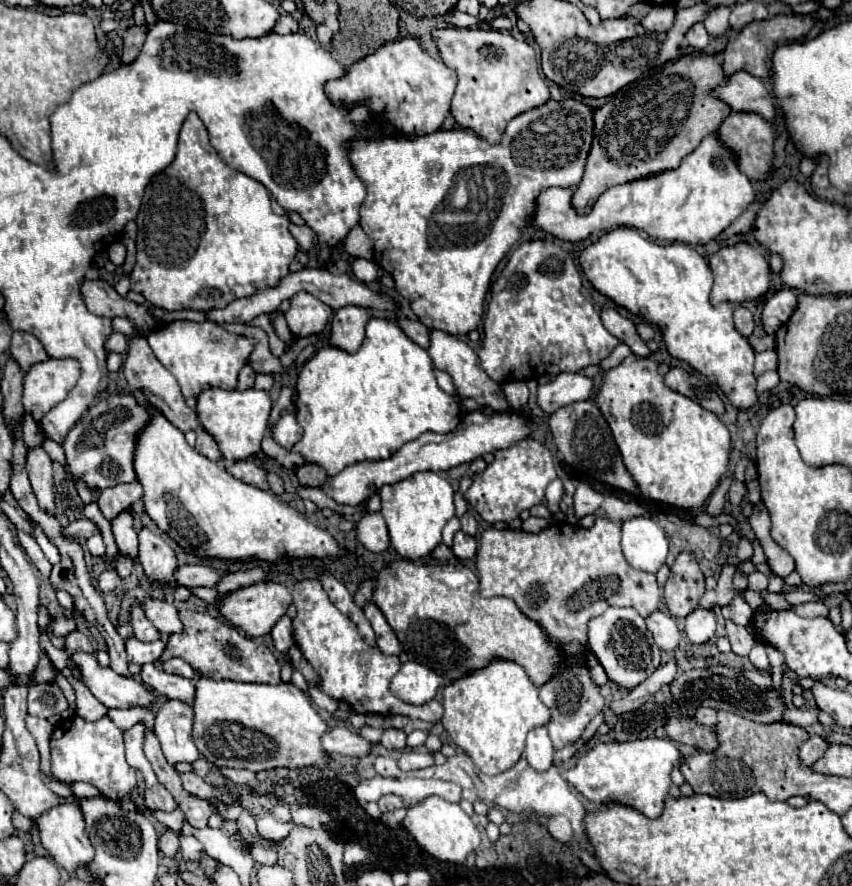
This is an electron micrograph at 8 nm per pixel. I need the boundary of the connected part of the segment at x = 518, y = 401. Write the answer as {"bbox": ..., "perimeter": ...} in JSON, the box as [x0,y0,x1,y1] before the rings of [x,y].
{"bbox":[503,380,529,406],"perimeter":[[[515,380],[515,382],[505,382],[503,384],[505,398],[509,398],[511,406],[525,406],[529,400],[529,388],[525,382]]]}

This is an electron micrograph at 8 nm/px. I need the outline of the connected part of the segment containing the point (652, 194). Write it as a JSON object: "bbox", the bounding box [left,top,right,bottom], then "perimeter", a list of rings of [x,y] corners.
{"bbox":[529,134,755,244],"perimeter":[[[717,134],[707,136],[699,148],[687,154],[679,168],[665,170],[647,178],[637,178],[605,190],[589,212],[577,212],[571,204],[575,188],[547,188],[537,196],[535,214],[529,226],[545,230],[567,242],[581,242],[595,232],[615,228],[639,228],[655,240],[707,244],[737,220],[753,202],[755,192],[737,166],[737,154],[725,146]]]}

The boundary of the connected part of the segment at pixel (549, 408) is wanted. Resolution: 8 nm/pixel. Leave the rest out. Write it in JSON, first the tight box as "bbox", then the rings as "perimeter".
{"bbox":[537,374,591,414],"perimeter":[[[559,374],[555,380],[537,388],[537,404],[545,414],[553,414],[561,406],[587,400],[591,390],[591,378],[581,374]]]}

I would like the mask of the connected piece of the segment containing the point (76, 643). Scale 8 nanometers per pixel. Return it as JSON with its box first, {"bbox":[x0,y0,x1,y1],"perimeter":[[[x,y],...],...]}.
{"bbox":[65,632,93,654],"perimeter":[[[71,632],[67,634],[67,644],[65,644],[65,650],[71,654],[73,650],[85,650],[85,652],[93,652],[93,646],[89,642],[89,638],[83,634],[83,632]]]}

